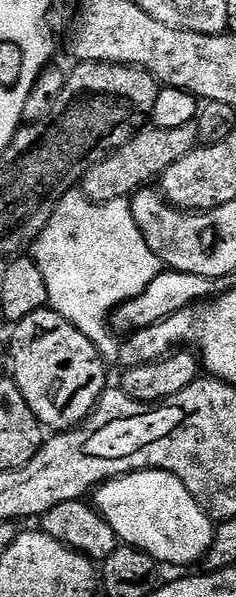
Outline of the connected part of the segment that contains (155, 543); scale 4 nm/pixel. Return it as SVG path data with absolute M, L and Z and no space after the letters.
M144 469L142 471L128 471L107 480L94 492L93 503L99 512L113 525L120 544L135 547L139 551L158 559L161 563L172 563L186 568L187 563L195 563L204 558L215 543L216 524L211 524L207 511L195 500L196 492L174 471L157 471Z

